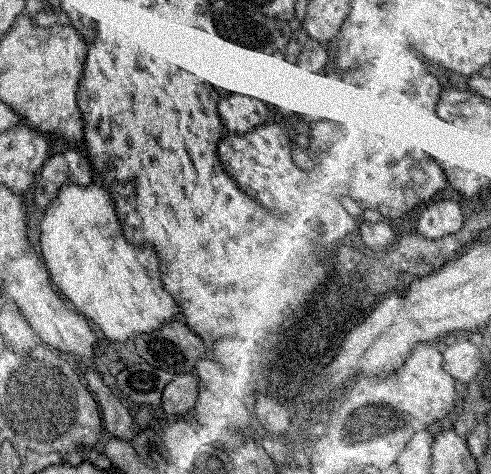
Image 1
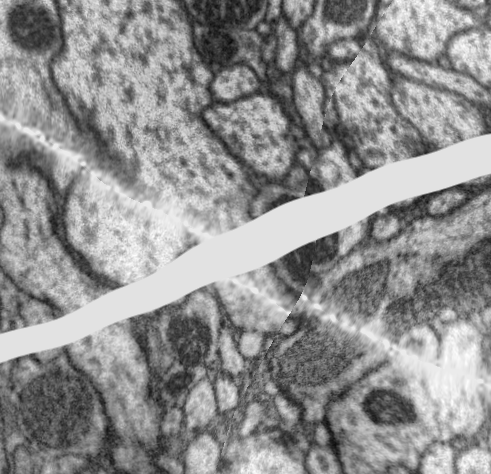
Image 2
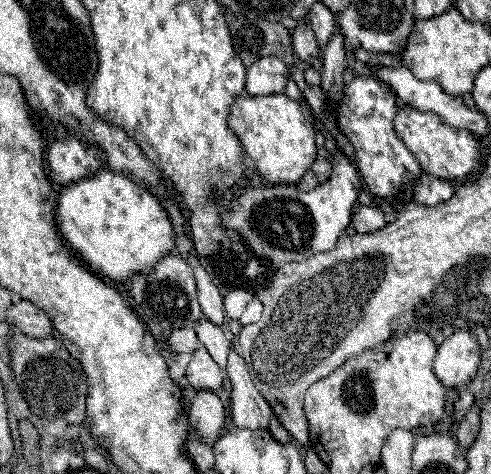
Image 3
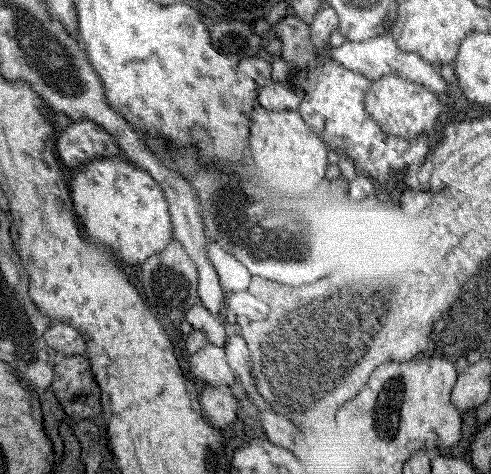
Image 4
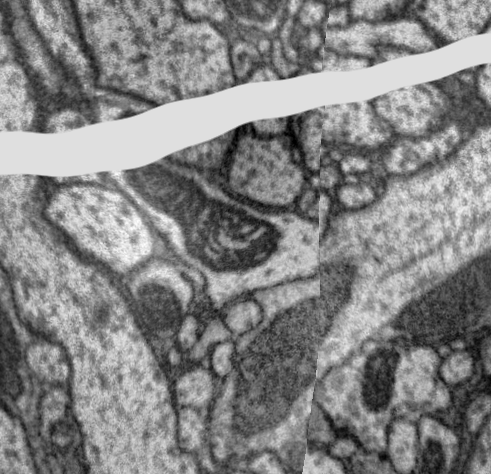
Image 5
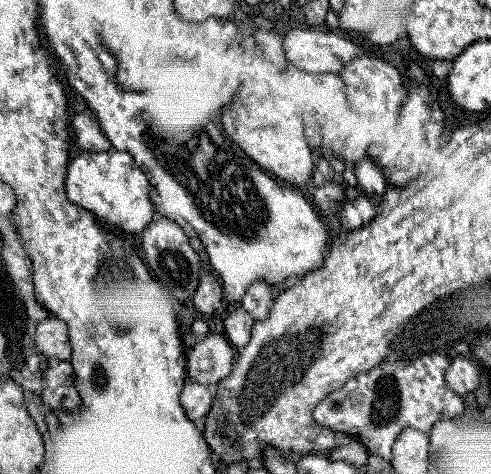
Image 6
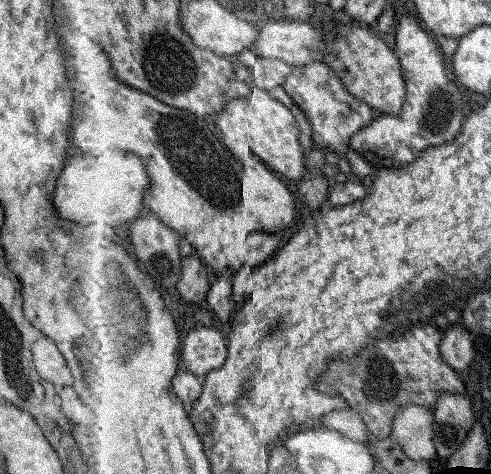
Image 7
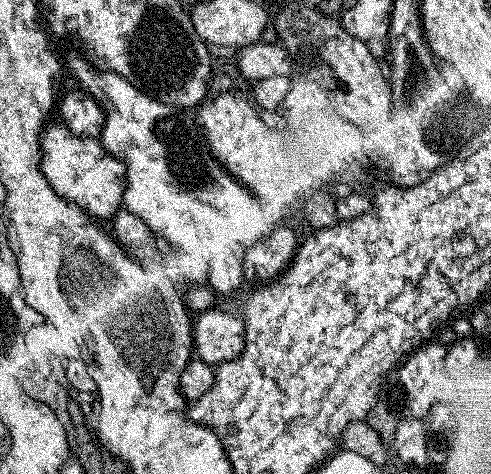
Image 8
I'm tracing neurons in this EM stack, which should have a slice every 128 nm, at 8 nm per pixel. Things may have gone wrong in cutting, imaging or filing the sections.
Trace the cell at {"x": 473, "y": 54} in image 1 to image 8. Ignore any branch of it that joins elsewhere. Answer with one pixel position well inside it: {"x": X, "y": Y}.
{"x": 456, "y": 23}

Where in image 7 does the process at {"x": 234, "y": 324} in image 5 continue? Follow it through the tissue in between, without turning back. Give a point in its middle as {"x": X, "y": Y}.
{"x": 257, "y": 248}

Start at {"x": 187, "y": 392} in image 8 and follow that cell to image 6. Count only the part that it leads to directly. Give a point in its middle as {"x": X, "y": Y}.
{"x": 198, "y": 404}

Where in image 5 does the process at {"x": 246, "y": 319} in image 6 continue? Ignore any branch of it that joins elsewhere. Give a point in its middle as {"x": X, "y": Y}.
{"x": 223, "y": 354}

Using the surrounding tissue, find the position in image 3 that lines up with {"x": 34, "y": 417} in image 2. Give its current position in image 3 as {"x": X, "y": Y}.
{"x": 28, "y": 388}

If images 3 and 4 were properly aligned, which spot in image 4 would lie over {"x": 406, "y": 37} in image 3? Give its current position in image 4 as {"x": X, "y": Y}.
{"x": 390, "y": 18}

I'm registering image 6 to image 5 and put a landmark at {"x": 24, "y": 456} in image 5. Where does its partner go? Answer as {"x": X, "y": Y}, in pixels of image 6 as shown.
{"x": 16, "y": 413}

